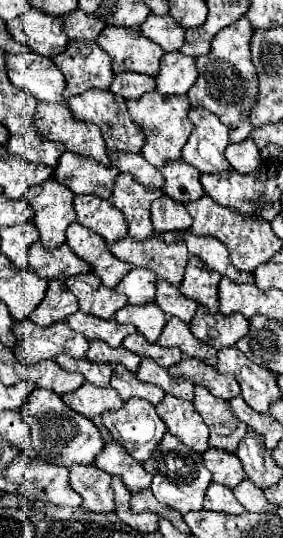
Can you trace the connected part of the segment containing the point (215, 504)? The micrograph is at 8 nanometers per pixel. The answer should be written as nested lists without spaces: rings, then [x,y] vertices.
[[[210,483],[208,491],[206,491],[206,499],[204,499],[204,509],[222,511],[228,515],[240,515],[244,511],[244,507],[236,501],[232,489],[218,485],[218,483]]]

